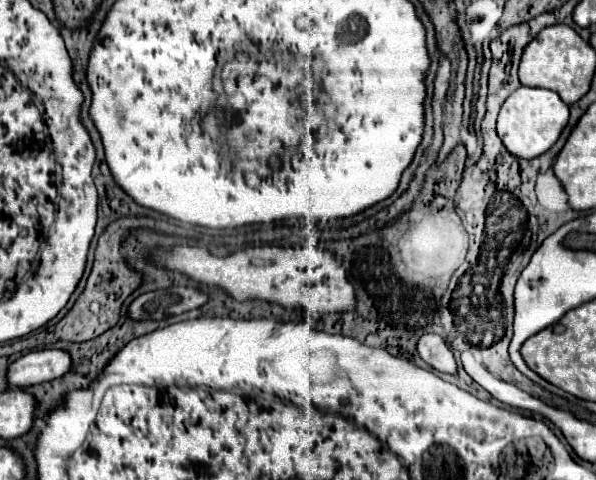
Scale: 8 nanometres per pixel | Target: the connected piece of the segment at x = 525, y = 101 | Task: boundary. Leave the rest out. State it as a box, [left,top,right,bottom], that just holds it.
[497,87,569,159]

